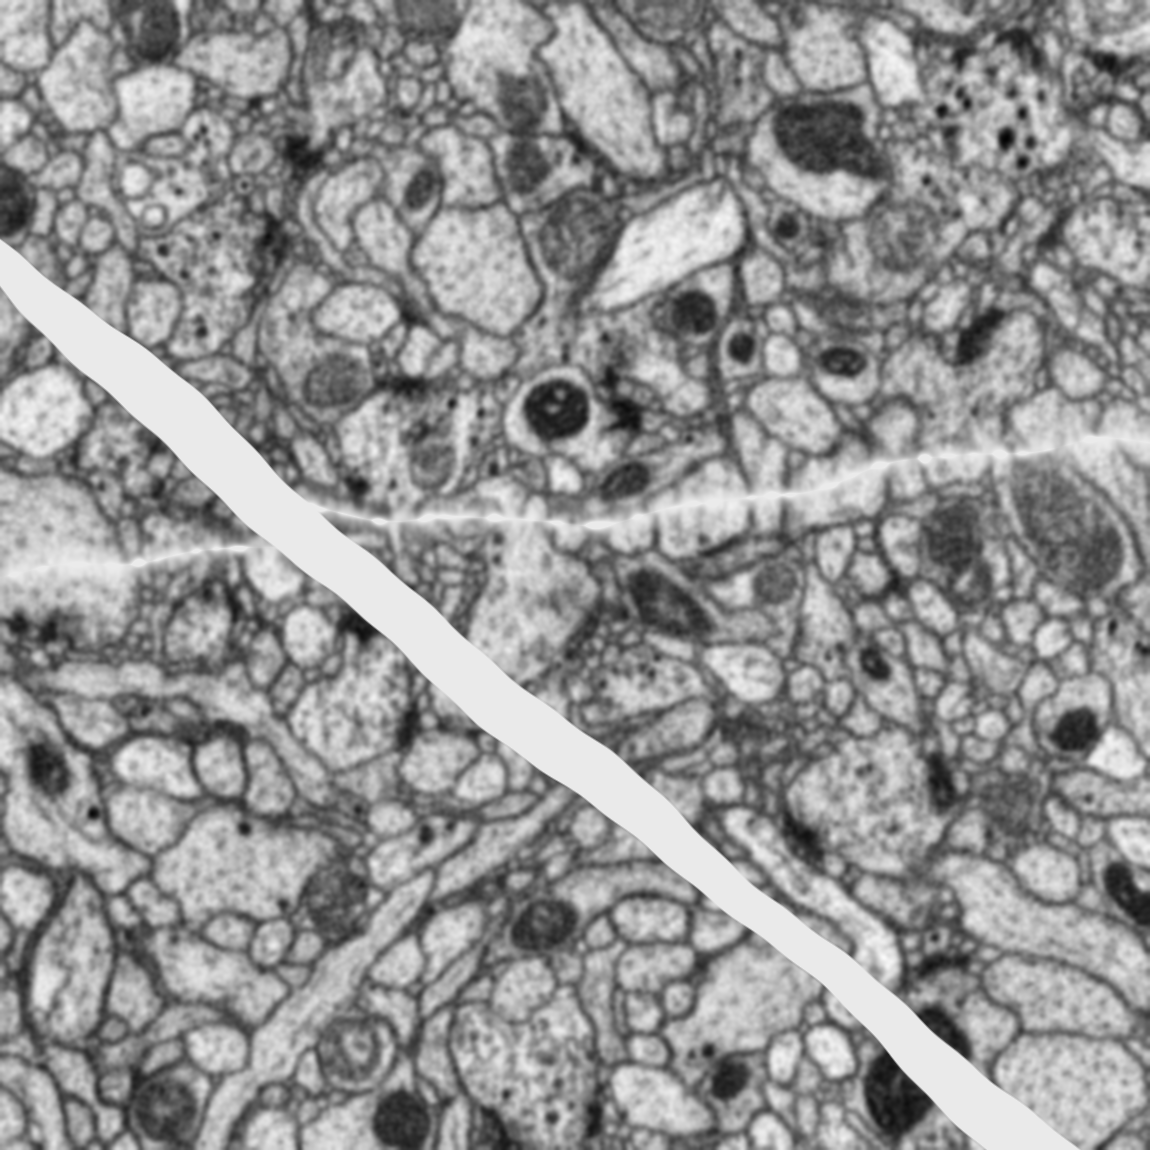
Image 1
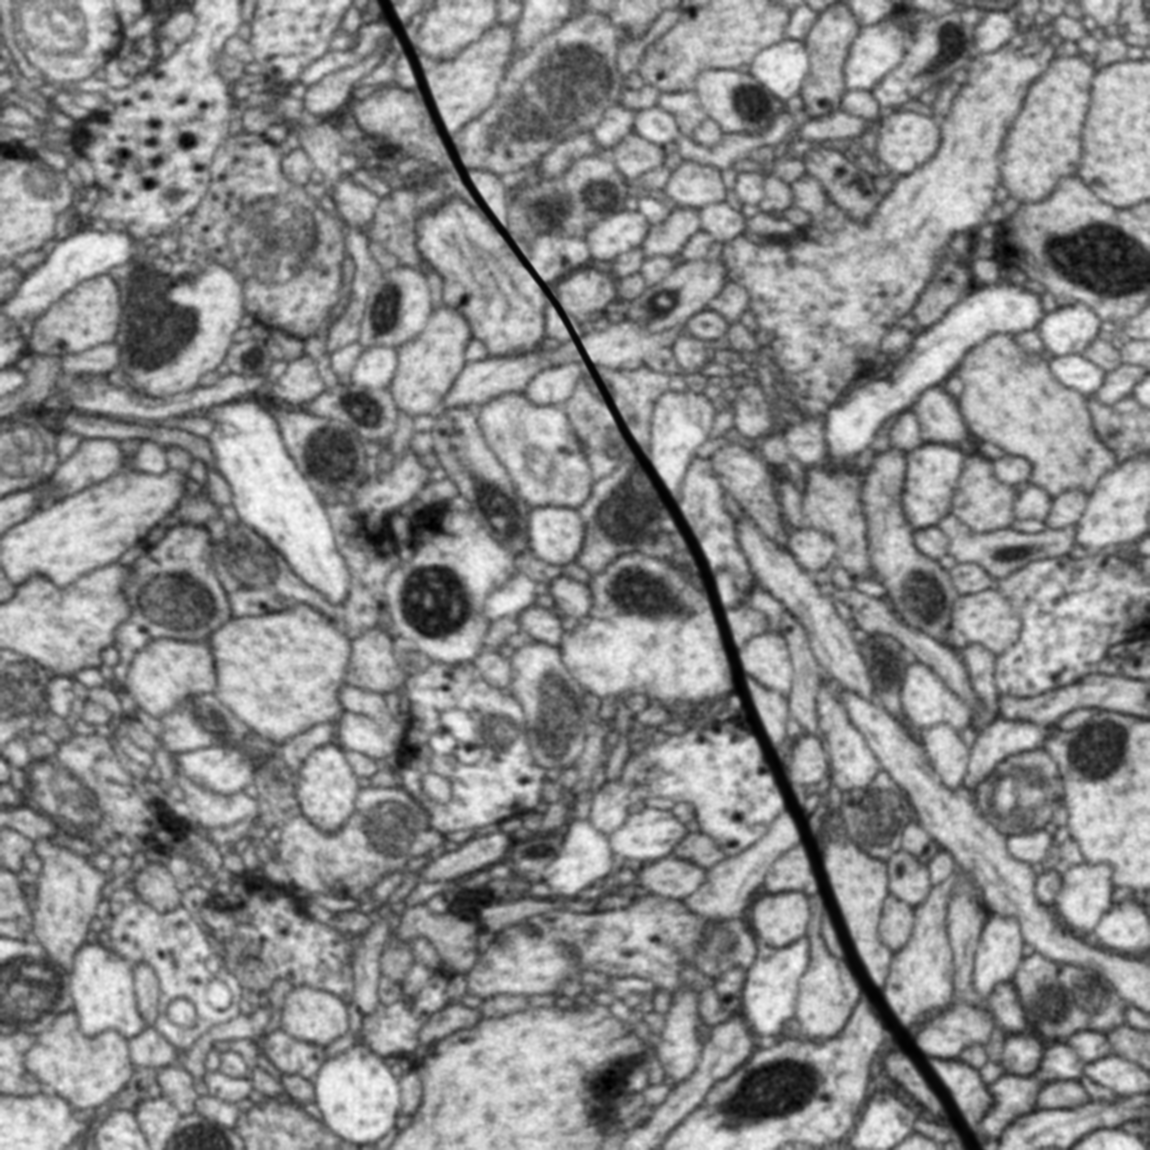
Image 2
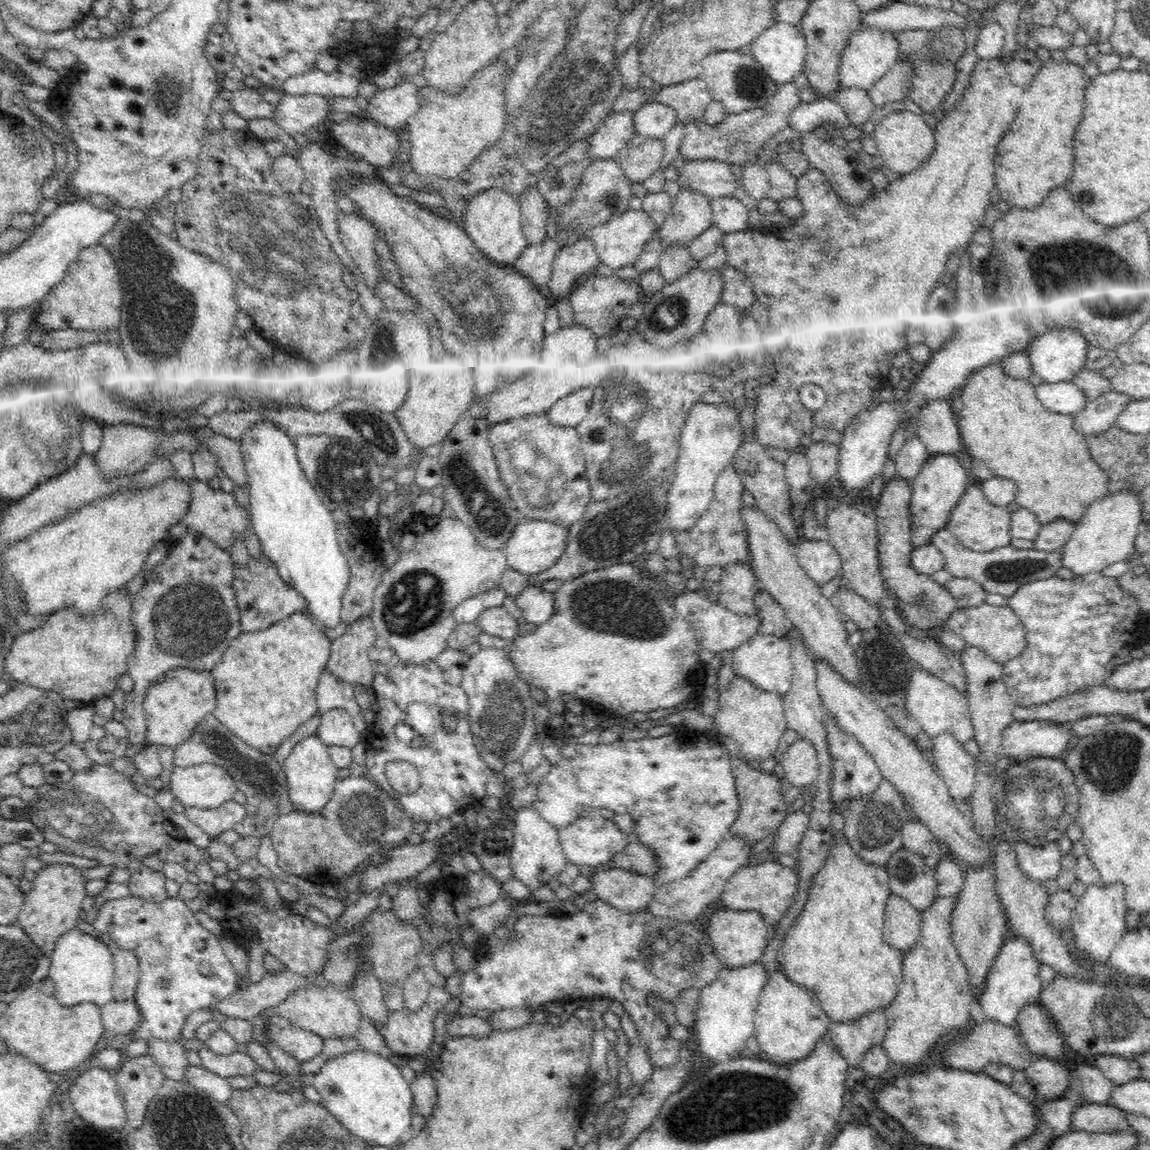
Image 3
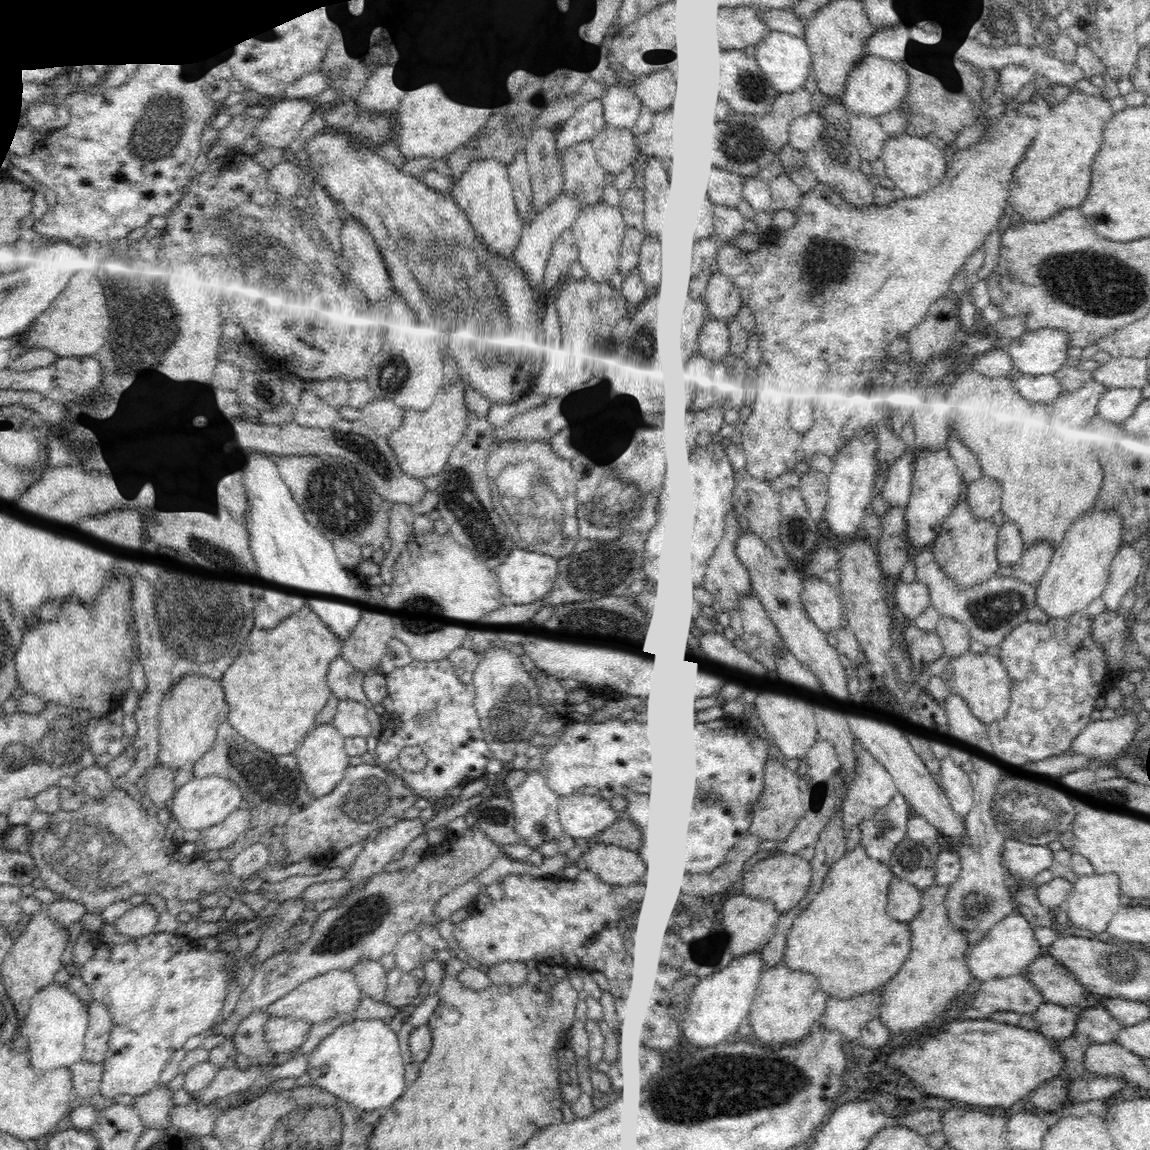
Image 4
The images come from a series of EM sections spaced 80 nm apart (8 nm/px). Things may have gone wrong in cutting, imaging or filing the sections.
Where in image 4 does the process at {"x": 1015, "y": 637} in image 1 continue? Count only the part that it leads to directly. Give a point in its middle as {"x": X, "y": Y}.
{"x": 615, "y": 149}

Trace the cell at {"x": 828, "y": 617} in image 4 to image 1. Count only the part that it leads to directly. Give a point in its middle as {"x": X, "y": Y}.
{"x": 589, "y": 828}

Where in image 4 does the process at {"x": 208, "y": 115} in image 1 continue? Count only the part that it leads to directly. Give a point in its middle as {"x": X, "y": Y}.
{"x": 165, "y": 1001}

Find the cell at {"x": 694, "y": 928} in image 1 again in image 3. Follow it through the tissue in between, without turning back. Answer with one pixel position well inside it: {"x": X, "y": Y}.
{"x": 937, "y": 426}

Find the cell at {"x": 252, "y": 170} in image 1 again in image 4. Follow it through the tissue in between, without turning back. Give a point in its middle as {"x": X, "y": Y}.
{"x": 139, "y": 921}

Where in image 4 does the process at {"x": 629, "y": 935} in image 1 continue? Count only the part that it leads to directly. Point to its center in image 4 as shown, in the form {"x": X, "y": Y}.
{"x": 936, "y": 488}

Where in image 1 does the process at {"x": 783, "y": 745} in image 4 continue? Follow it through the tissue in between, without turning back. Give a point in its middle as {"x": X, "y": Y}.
{"x": 435, "y": 757}

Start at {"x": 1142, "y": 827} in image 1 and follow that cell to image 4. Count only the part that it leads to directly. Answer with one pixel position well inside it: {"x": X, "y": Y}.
{"x": 880, "y": 83}

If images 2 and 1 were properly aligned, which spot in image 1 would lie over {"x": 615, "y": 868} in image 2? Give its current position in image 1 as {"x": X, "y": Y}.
{"x": 271, "y": 608}

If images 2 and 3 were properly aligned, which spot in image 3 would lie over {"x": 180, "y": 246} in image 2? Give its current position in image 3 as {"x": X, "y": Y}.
{"x": 173, "y": 224}

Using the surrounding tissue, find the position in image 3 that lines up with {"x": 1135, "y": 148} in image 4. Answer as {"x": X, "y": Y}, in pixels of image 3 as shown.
{"x": 1114, "y": 118}

